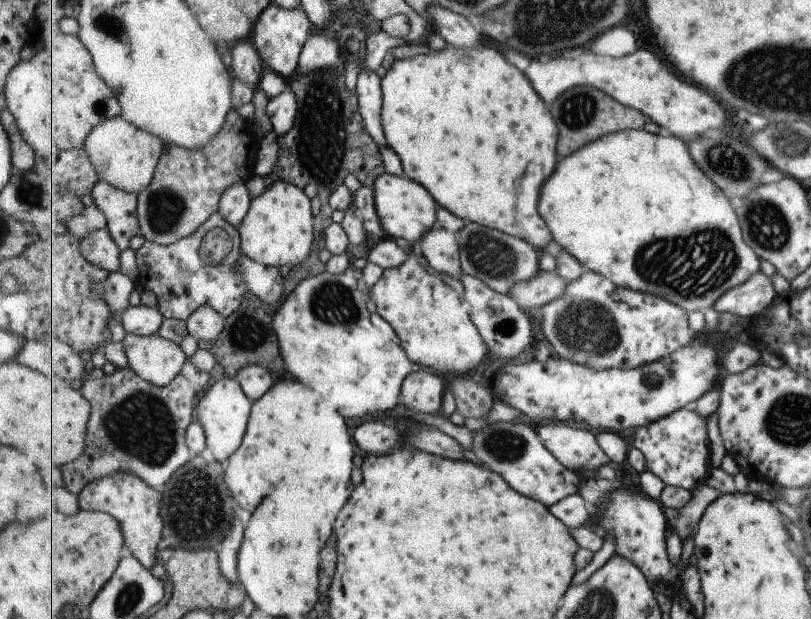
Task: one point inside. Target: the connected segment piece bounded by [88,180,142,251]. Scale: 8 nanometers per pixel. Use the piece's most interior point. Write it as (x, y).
(120, 207)

